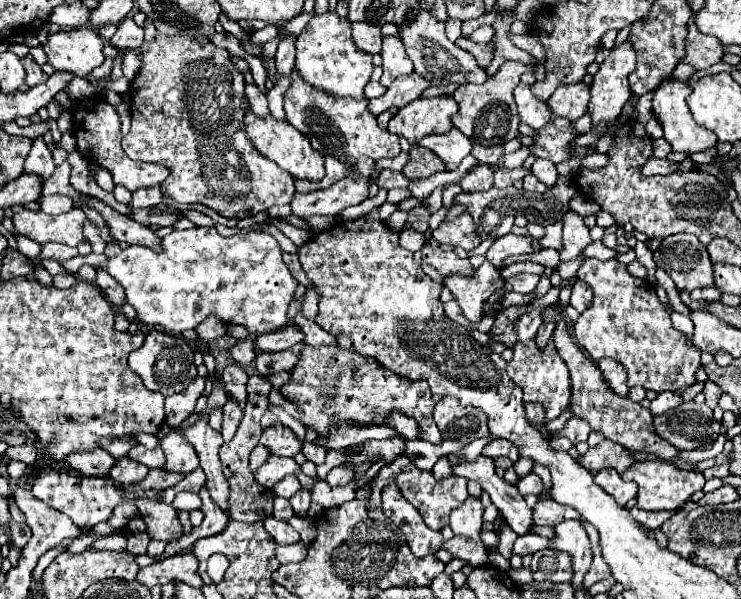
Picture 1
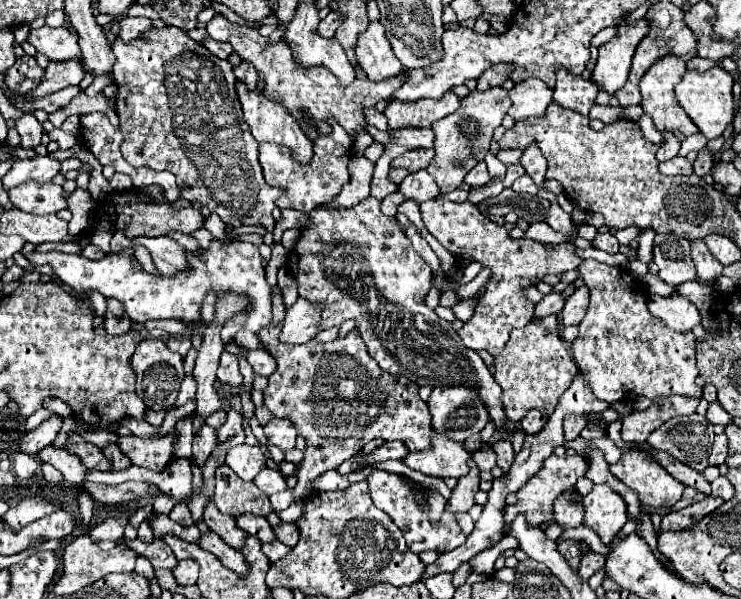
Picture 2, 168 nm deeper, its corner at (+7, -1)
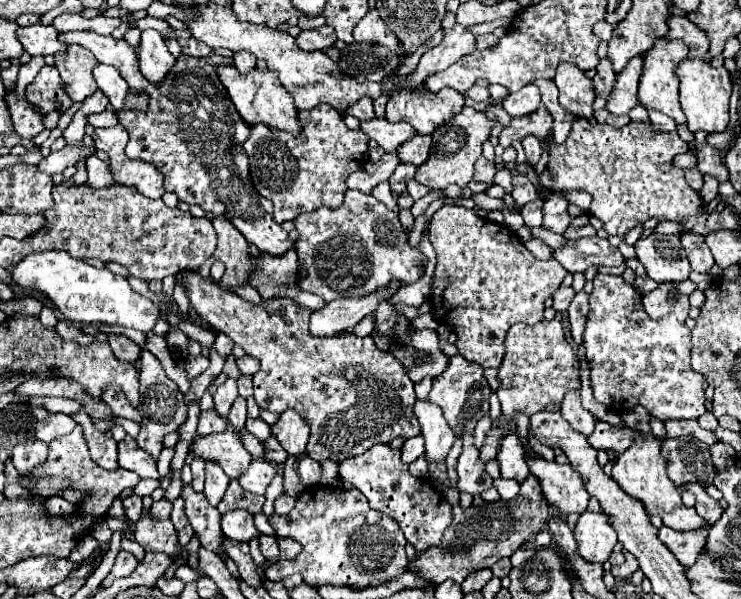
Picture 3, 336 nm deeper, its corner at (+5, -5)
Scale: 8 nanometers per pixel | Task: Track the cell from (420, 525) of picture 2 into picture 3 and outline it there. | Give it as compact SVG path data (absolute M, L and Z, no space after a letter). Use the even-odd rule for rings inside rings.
M379 443L363 455L341 461L339 477L357 487L369 499L371 509L379 509L381 513L393 517L405 533L405 539L417 549L417 553L439 545L445 529L453 521L453 507L445 499L445 495L439 493L427 479L413 477L407 465L403 465L399 449L391 449L389 445Z

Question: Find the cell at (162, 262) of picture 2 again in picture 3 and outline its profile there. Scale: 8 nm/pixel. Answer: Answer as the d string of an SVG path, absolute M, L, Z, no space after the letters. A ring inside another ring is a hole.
M183 269L175 275L175 281L183 285L191 307L197 315L207 321L217 331L229 335L235 343L239 343L247 355L261 361L261 371L253 375L253 389L255 401L261 409L279 413L287 409L295 409L309 425L311 437L307 443L307 455L315 461L343 461L353 455L361 455L371 449L375 443L391 443L397 437L411 439L421 433L419 421L415 419L413 405L415 405L415 389L413 381L403 371L403 365L395 361L387 351L381 351L373 337L357 337L353 333L341 333L339 337L311 337L307 333L307 317L311 309L303 309L295 305L291 299L273 297L263 301L261 305L251 305L249 301L241 299L235 293L223 293L217 283L209 281L207 277L199 275L197 271Z

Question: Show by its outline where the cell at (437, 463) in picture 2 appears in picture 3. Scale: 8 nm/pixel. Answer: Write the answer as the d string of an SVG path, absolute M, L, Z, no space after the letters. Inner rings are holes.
M419 401L413 407L425 439L425 459L429 465L441 465L445 463L451 445L455 441L455 435L451 433L451 427L445 423L445 417L441 409L431 401Z

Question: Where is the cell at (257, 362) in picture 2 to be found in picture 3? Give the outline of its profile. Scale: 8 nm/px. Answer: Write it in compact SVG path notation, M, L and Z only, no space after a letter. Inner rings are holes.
M249 355L237 359L237 365L239 365L243 375L255 375L259 371L259 361L255 357L249 357Z

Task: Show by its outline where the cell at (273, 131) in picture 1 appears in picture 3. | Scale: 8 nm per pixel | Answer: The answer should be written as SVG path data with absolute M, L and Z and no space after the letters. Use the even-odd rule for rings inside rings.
M221 67L219 69L219 79L223 81L223 85L225 85L231 101L235 103L239 115L245 119L247 125L263 123L263 125L267 125L271 129L281 129L281 131L291 133L291 135L293 133L295 135L301 135L303 133L301 121L297 117L297 109L293 105L293 97L279 83L279 79L275 77L275 73L253 69L251 73L243 75L235 67Z

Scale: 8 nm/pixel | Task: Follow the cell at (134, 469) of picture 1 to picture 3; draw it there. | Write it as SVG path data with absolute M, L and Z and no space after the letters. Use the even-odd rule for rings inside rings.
M83 409L77 411L77 413L73 413L73 419L83 427L83 437L87 441L87 445L89 445L91 459L97 465L105 467L105 469L117 469L119 467L117 465L117 457L115 457L115 453L117 453L117 441L105 437L101 431L97 431L95 425L91 423L89 415Z

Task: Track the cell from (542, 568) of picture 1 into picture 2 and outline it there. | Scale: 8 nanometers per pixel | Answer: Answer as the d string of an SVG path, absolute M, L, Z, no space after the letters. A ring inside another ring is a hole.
M559 539L559 553L569 561L569 565L577 571L579 569L579 563L581 563L581 543L579 541L573 541L573 539Z

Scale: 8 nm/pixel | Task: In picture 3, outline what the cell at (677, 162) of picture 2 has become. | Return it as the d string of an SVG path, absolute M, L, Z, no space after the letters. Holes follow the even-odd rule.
M693 167L693 169L683 169L683 171L685 171L685 179L687 179L689 187L695 189L695 191L699 191L701 185L703 185L703 175L699 173L699 169Z

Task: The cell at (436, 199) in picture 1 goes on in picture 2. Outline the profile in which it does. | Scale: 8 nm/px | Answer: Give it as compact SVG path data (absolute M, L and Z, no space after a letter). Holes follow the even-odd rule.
M501 87L487 89L487 91L475 89L469 93L469 97L461 99L461 107L453 115L443 117L441 121L435 121L431 125L435 133L435 147L433 147L435 157L429 163L427 171L437 179L441 193L455 191L463 183L465 175L485 157L485 153L489 151L493 131L501 125L509 105L511 105L509 93Z

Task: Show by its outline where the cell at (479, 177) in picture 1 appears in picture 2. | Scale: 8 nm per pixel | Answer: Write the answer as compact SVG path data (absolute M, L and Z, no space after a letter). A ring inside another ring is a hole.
M479 161L479 163L467 173L465 183L469 183L471 187L481 187L481 185L485 185L489 179L491 179L491 177L489 177L489 171L487 171L485 161Z

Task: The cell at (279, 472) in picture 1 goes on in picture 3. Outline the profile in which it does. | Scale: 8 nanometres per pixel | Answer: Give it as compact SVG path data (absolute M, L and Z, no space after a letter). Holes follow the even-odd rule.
M233 429L199 437L191 449L203 459L217 461L231 479L239 479L253 459Z

